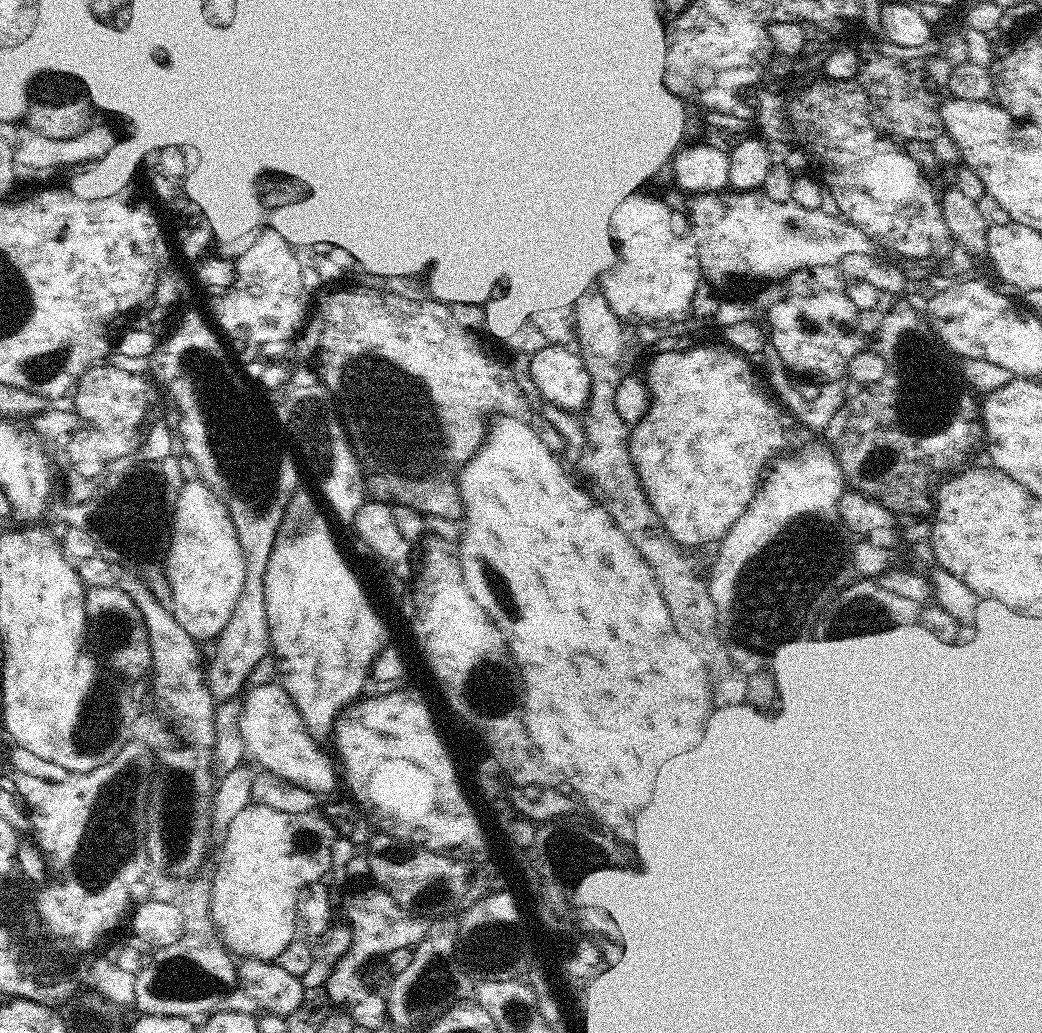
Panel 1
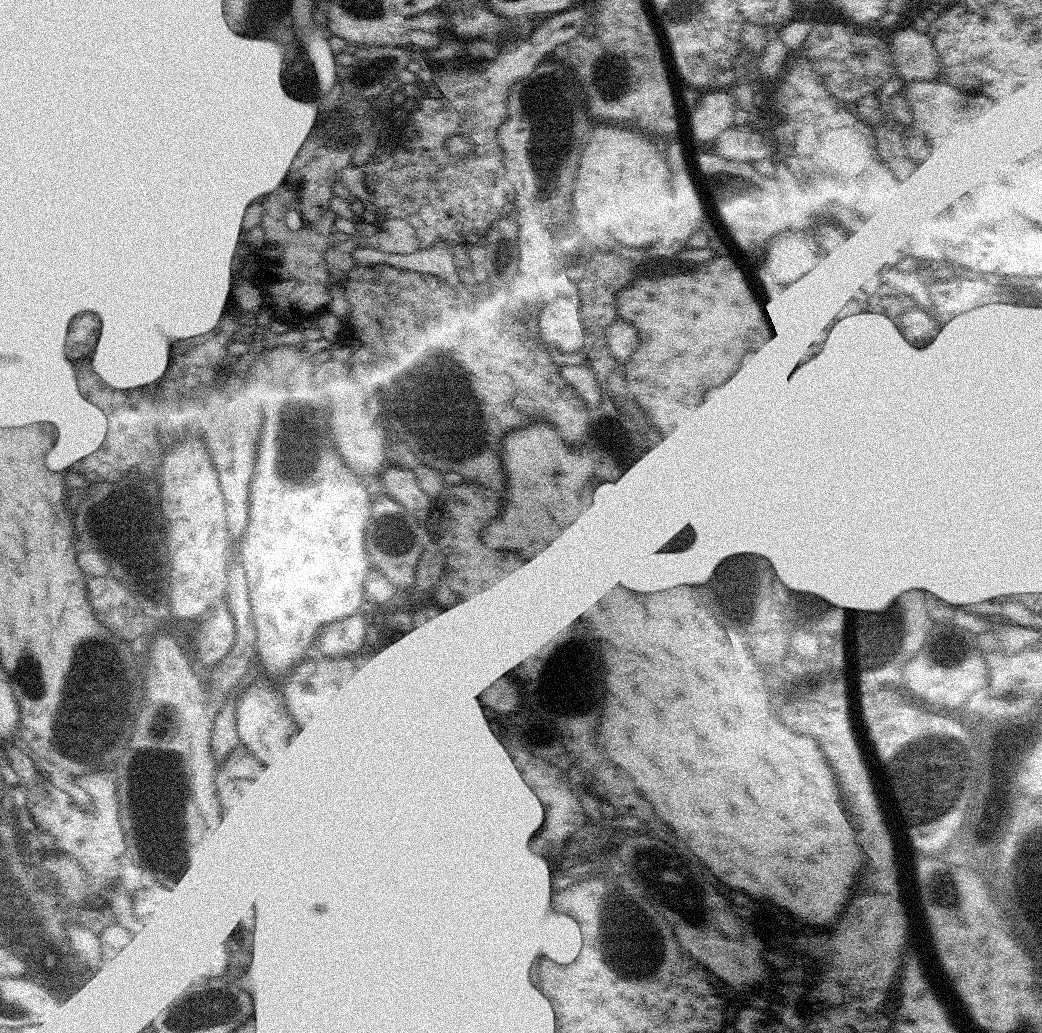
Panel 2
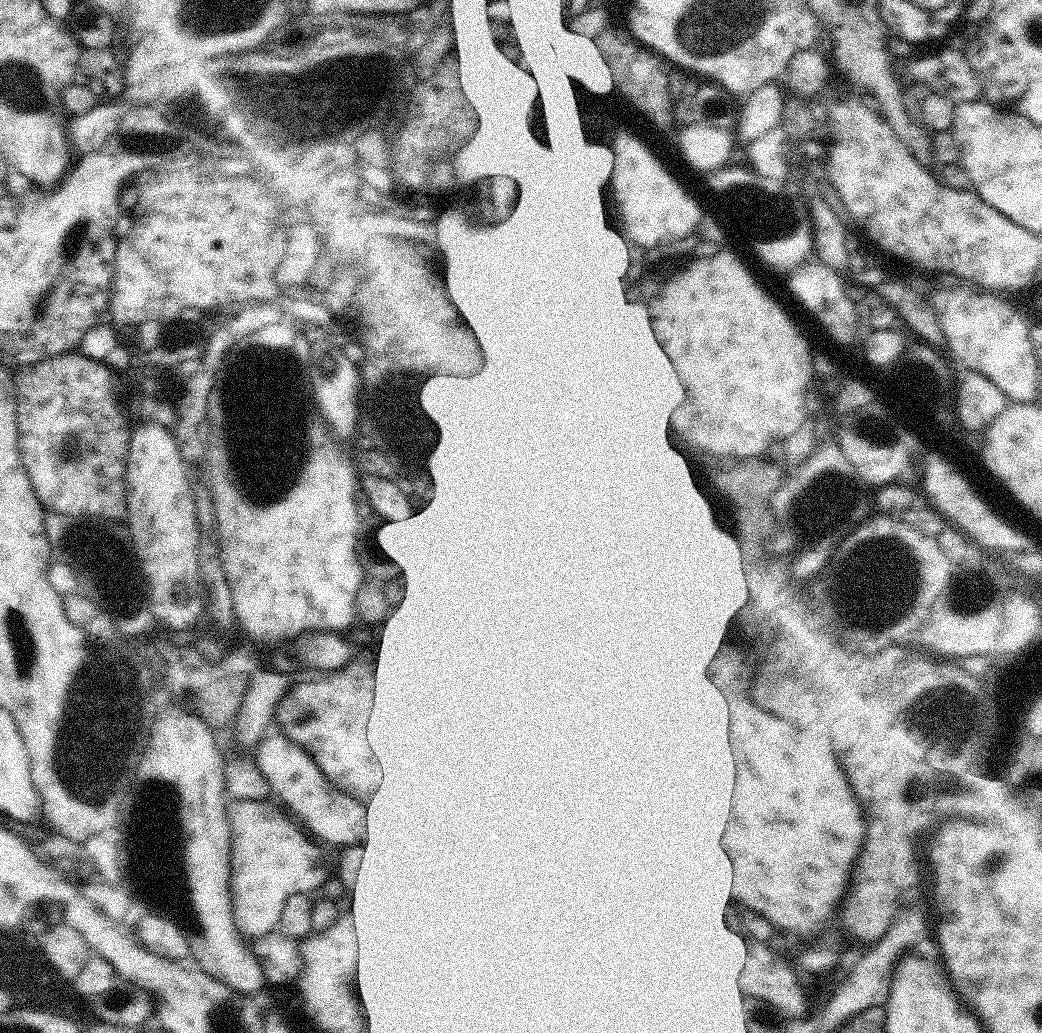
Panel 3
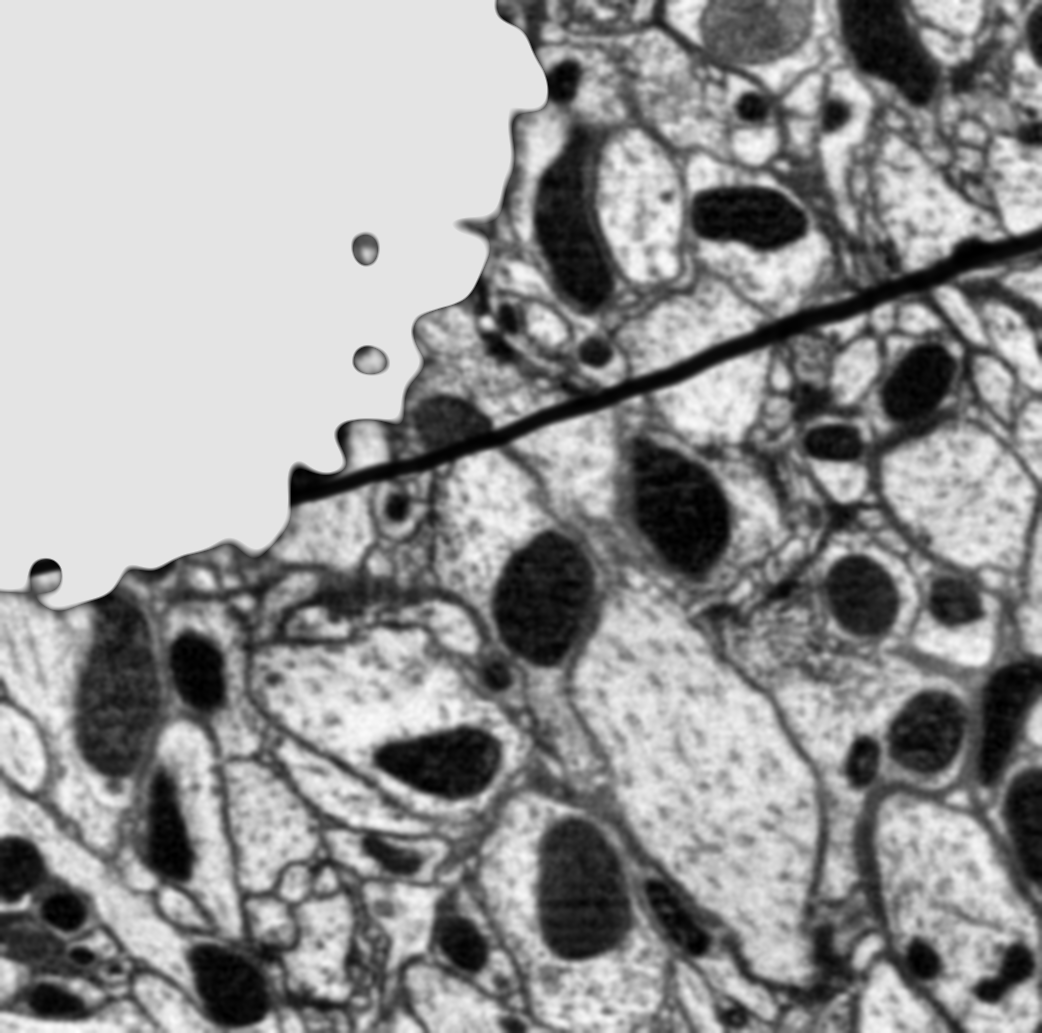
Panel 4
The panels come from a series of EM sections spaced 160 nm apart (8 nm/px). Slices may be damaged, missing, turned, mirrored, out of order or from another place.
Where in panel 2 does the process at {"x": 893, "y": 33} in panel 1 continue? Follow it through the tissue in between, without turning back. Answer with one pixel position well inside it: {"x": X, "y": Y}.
{"x": 862, "y": 1}

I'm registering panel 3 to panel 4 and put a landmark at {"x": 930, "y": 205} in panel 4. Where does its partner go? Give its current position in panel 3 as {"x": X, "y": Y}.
{"x": 902, "y": 176}

